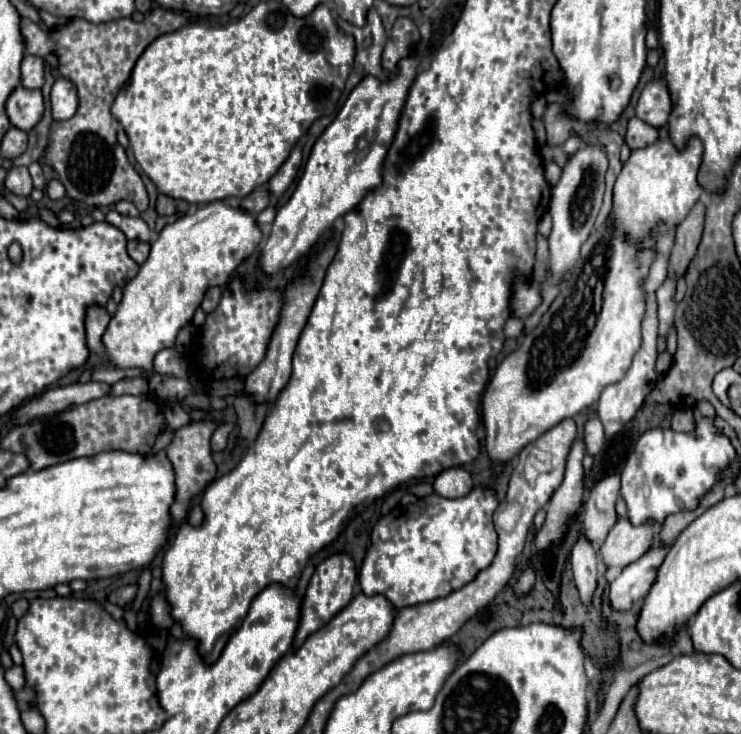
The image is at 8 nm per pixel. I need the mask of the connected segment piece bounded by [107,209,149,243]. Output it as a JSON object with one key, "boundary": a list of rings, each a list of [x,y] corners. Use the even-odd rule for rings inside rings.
{"boundary":[[[111,209],[107,213],[107,223],[121,229],[127,239],[139,239],[139,241],[149,243],[149,227],[141,217],[127,217],[127,215],[121,215],[115,209]]]}

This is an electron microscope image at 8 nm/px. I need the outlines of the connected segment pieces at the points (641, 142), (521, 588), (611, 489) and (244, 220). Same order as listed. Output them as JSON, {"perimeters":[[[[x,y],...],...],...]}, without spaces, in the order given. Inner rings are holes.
{"perimeters":[[[[633,117],[629,121],[629,127],[627,127],[627,135],[625,135],[625,141],[629,145],[629,149],[641,149],[645,145],[651,145],[653,141],[657,141],[657,129],[649,127],[647,123],[643,123],[641,119]]],[[[529,569],[529,571],[525,571],[525,573],[521,575],[519,583],[515,585],[515,593],[517,593],[517,595],[525,595],[525,593],[533,587],[533,583],[535,583],[535,573]]],[[[611,475],[601,479],[589,493],[589,499],[583,507],[583,523],[585,523],[585,539],[593,547],[601,547],[609,529],[617,521],[615,503],[619,499],[619,475]]],[[[213,201],[201,205],[195,213],[179,217],[175,223],[169,223],[159,233],[157,241],[151,243],[151,253],[147,261],[139,267],[137,275],[131,277],[123,287],[123,299],[117,305],[115,315],[111,317],[105,333],[103,333],[103,347],[107,365],[117,369],[151,369],[153,357],[157,351],[173,347],[179,329],[193,319],[195,309],[201,305],[205,289],[211,285],[225,285],[231,273],[247,259],[253,249],[261,243],[263,235],[255,223],[255,217],[245,213],[237,207],[227,207],[223,201]]]]}

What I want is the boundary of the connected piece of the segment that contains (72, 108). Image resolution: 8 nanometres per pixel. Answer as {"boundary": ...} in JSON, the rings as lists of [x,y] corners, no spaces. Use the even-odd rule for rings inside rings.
{"boundary":[[[57,79],[51,89],[51,115],[55,121],[65,121],[75,115],[79,105],[75,85],[67,79]]]}

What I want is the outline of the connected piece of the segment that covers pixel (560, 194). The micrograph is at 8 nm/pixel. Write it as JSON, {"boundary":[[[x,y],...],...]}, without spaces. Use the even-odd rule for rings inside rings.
{"boundary":[[[585,145],[583,149],[577,149],[567,163],[563,165],[563,173],[559,183],[553,187],[549,213],[553,219],[553,231],[549,235],[549,273],[551,281],[559,281],[563,273],[567,273],[575,261],[579,259],[579,249],[587,241],[591,227],[597,219],[597,213],[603,203],[605,193],[605,173],[607,173],[609,161],[601,145]]]}

